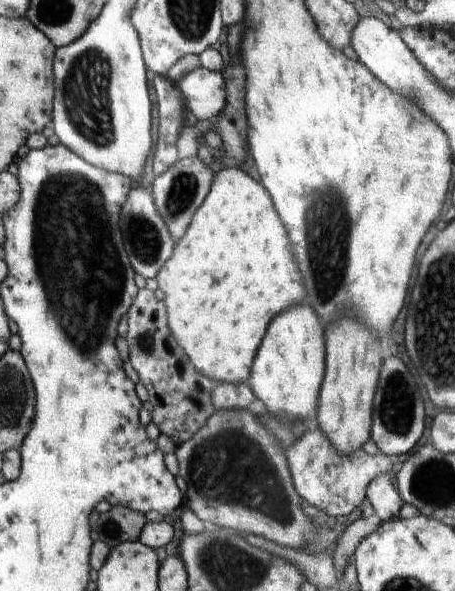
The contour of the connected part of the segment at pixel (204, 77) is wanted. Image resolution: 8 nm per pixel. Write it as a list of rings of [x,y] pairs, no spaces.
[[[200,66],[179,79],[178,85],[185,105],[200,126],[208,126],[223,111],[227,91],[221,72],[212,72]]]

